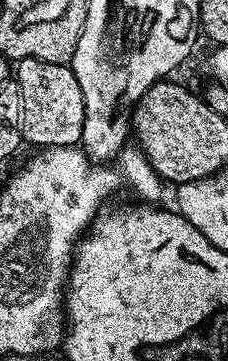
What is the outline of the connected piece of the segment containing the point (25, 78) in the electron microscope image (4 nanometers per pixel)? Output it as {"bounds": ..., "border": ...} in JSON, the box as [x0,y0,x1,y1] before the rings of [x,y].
{"bounds":[16,57,84,149],"border":[[[29,57],[17,62],[16,80],[20,96],[24,98],[23,142],[27,146],[38,145],[37,147],[48,149],[59,149],[65,145],[77,146],[84,131],[84,95],[69,65],[44,63],[44,59]]]}

